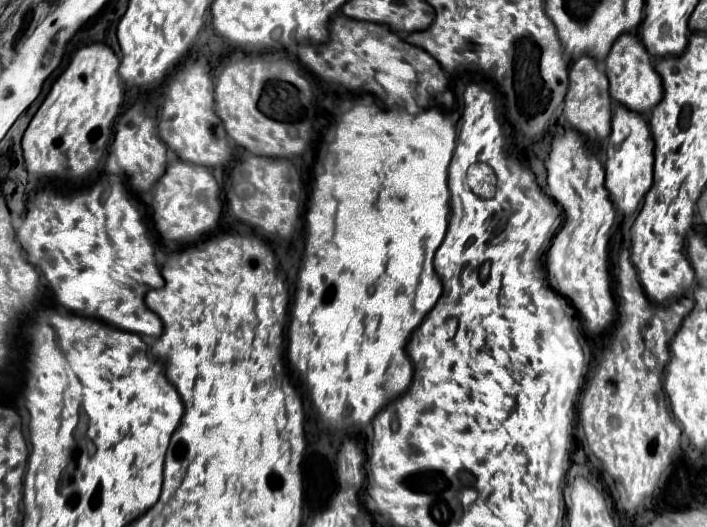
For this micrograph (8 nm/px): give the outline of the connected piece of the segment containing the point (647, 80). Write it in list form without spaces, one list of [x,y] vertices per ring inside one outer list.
[[[635,34],[619,36],[619,40],[615,42],[615,48],[611,48],[605,64],[607,64],[611,98],[615,98],[619,104],[627,106],[633,112],[645,114],[645,112],[651,112],[661,102],[661,98],[663,98],[661,78],[651,64],[649,52],[643,48],[643,42]]]

